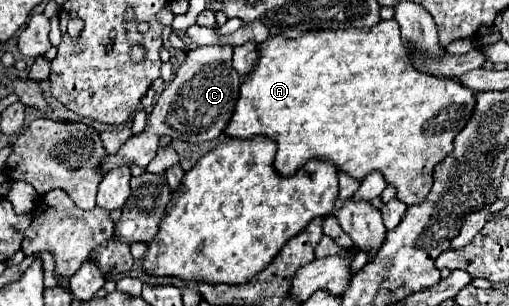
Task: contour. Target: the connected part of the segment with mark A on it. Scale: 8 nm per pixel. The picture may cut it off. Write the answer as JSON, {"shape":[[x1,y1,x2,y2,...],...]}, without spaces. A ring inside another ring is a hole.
{"shape":[[381,20,377,26,361,30,305,32,295,40,271,36,259,44,259,62,241,82,239,92,225,134,243,140,267,136,277,142,273,160,277,174,287,178,309,160,329,160,337,170,359,182,377,170,407,206,423,202,429,194,433,168,453,150,453,138,463,130,475,108,475,94,459,80,433,78,413,68,395,20]]}

